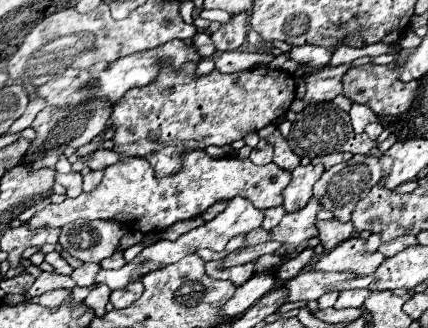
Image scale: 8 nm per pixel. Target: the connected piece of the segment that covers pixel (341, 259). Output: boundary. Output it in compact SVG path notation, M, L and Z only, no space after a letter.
M352 237L332 251L318 257L314 269L316 271L348 271L354 275L372 275L372 271L378 269L378 265L384 261L384 255L380 251L368 253L366 251L366 239Z

